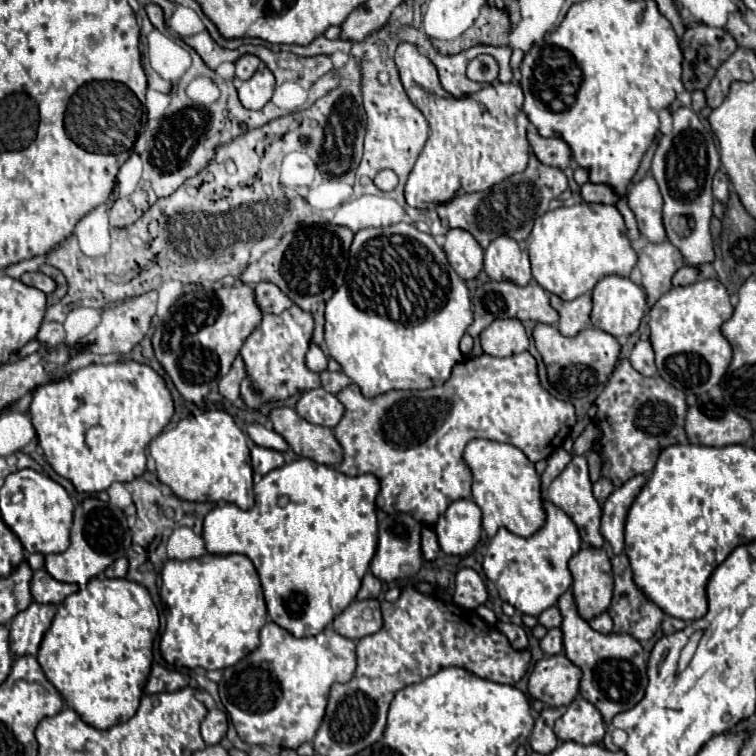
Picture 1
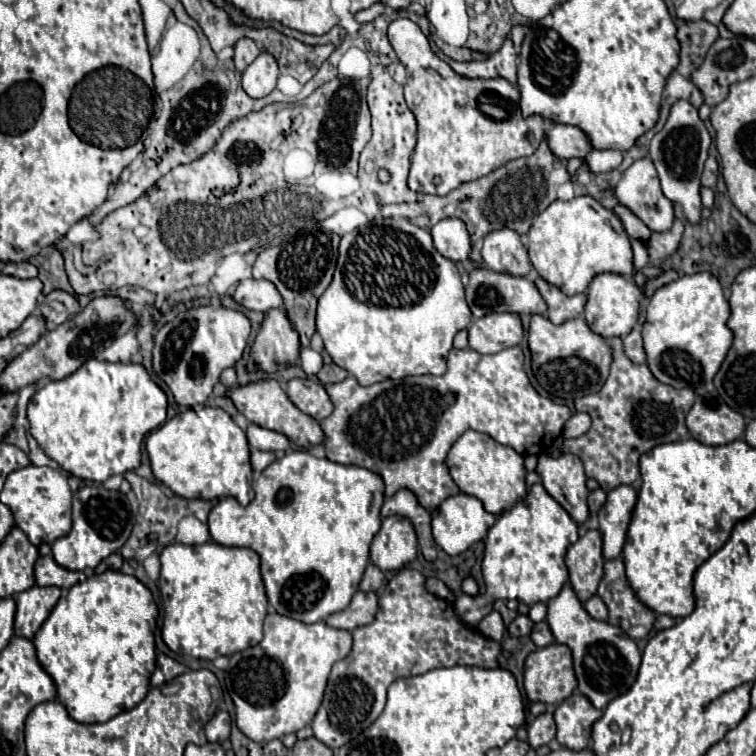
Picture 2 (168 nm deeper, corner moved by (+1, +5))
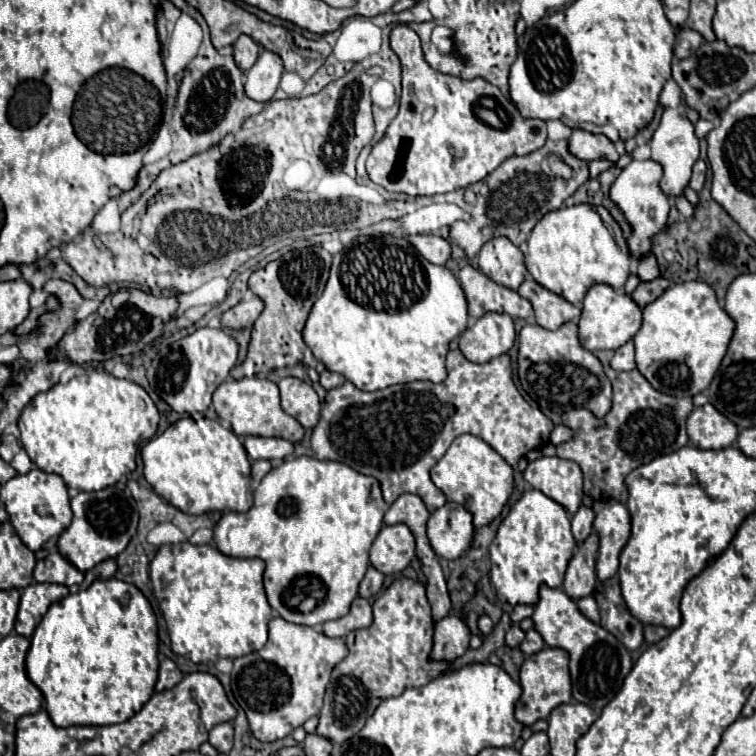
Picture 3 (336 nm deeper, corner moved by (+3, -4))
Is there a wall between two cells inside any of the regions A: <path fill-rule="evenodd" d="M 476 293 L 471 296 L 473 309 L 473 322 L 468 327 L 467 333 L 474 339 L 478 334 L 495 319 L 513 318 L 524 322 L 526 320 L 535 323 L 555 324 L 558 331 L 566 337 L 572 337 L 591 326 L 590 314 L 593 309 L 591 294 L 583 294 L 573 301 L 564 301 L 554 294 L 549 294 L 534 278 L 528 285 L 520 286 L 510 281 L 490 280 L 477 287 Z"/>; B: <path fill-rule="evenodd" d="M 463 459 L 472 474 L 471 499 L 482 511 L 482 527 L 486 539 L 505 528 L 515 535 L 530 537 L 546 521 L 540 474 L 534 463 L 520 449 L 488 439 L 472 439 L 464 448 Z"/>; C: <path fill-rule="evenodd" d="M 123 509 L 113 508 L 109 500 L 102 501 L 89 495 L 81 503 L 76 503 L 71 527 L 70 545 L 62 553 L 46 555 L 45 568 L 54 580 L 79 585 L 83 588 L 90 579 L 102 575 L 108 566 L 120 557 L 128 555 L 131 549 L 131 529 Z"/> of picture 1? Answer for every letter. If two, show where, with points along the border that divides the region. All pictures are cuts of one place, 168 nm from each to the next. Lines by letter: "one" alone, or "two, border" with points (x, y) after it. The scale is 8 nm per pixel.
A: two, border (549, 294), (549, 304), (558, 316), (556, 324)
B: one
C: one

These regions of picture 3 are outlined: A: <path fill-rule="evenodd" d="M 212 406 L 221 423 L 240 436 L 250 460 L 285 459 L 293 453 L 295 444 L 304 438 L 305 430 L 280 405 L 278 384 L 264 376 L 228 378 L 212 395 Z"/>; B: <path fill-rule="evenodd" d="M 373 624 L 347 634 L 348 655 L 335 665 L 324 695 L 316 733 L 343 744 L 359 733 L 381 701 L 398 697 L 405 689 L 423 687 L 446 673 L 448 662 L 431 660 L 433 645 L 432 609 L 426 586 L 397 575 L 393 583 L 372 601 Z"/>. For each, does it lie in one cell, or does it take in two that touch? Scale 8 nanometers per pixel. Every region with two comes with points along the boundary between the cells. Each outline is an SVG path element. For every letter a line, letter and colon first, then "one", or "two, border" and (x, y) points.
A: two, border (242, 439), (248, 435), (278, 436), (286, 438), (294, 444)
B: one

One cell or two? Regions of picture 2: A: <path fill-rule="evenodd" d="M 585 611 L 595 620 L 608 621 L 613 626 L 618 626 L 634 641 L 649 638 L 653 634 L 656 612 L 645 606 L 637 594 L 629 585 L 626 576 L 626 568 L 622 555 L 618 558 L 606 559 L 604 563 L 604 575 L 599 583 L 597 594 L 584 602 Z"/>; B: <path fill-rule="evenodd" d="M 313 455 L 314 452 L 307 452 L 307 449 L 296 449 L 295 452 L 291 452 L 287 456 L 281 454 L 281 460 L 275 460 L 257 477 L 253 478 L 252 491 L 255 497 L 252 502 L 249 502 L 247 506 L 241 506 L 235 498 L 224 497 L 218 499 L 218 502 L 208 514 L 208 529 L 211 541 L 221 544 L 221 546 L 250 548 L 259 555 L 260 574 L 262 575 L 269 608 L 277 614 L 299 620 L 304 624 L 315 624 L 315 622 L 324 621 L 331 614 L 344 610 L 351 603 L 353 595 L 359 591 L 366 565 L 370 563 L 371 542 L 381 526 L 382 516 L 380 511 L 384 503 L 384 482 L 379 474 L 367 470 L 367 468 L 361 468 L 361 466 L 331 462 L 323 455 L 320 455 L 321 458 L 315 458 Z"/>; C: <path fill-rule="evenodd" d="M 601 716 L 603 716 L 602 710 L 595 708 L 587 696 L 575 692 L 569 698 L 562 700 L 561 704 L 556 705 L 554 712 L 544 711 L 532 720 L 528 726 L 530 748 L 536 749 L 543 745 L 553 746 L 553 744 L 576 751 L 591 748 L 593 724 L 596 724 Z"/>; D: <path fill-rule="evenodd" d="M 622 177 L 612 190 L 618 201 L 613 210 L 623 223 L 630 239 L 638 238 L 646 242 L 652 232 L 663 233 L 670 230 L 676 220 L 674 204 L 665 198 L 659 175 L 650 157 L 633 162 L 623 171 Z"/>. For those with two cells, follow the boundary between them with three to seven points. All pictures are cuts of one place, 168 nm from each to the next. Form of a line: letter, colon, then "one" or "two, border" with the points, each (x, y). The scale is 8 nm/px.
A: two, border (596, 594), (607, 609), (608, 620)
B: one
C: two, border (554, 712), (555, 728), (555, 743)
D: two, border (618, 203), (620, 202), (627, 207), (652, 231)

